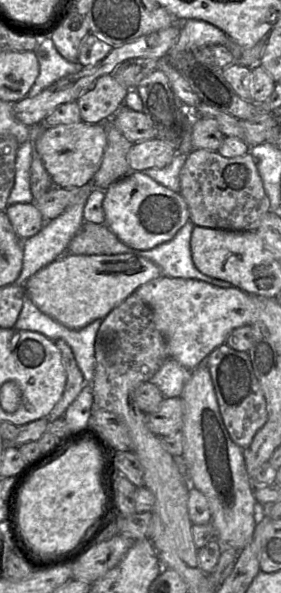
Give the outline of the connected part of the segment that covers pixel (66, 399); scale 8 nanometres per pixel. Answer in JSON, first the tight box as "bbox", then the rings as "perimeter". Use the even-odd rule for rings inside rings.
{"bbox":[47,339,86,422],"perimeter":[[[57,339],[54,343],[61,352],[66,372],[66,384],[60,400],[47,417],[49,422],[55,421],[64,416],[67,408],[77,398],[86,383],[67,342],[63,339]]]}

